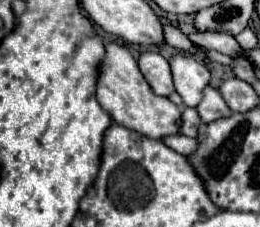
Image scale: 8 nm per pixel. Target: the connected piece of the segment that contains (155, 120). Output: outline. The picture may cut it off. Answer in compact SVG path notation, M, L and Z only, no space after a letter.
M108 42L106 44L106 58L100 66L100 76L96 84L96 98L100 106L112 116L116 124L126 126L128 130L134 130L142 136L148 136L152 140L164 140L166 136L180 134L182 124L182 110L170 102L166 96L158 96L152 92L150 84L142 76L136 60L132 54L118 44Z

